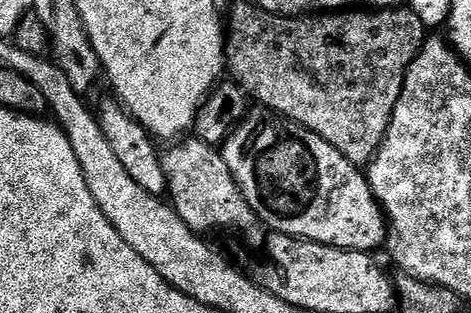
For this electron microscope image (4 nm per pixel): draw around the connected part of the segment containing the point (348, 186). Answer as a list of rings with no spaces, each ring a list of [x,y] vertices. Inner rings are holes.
[[[265,107],[255,110],[255,113],[254,110],[247,112],[235,125],[233,133],[222,142],[220,152],[259,222],[275,233],[303,237],[306,241],[341,249],[366,245],[371,251],[377,251],[385,241],[387,244],[388,221],[370,190],[367,174],[359,166],[353,165],[339,149],[332,147],[332,143],[320,139],[320,135],[308,131],[303,125],[287,121]]]

